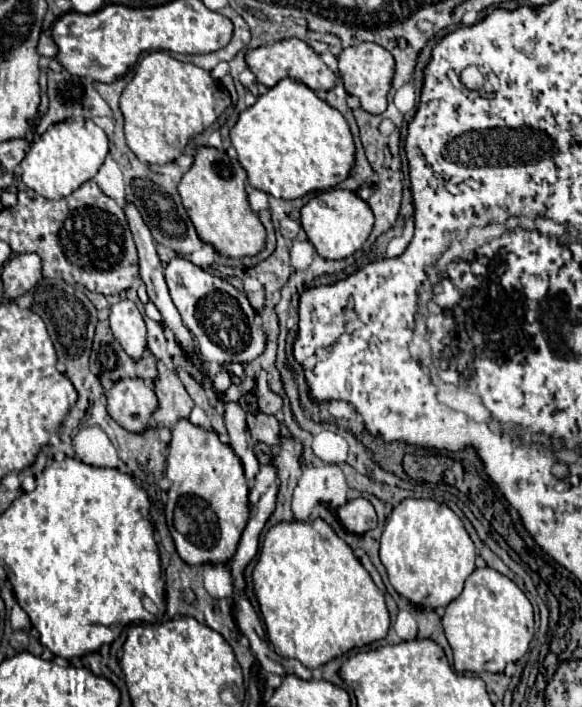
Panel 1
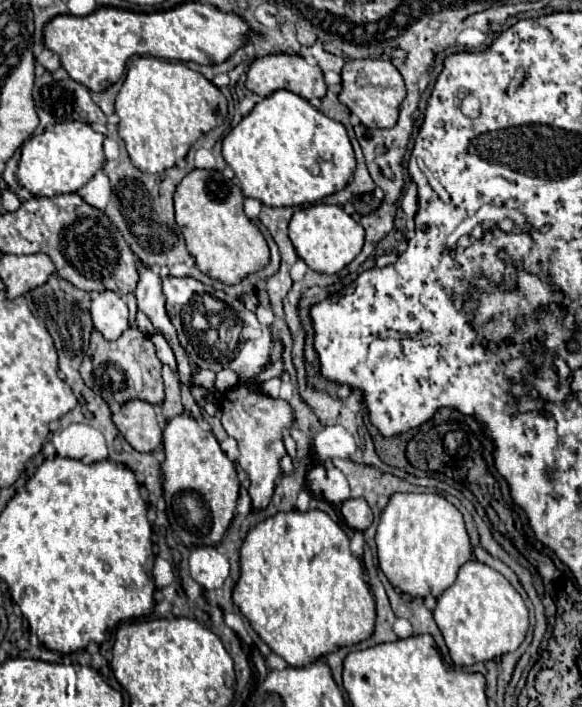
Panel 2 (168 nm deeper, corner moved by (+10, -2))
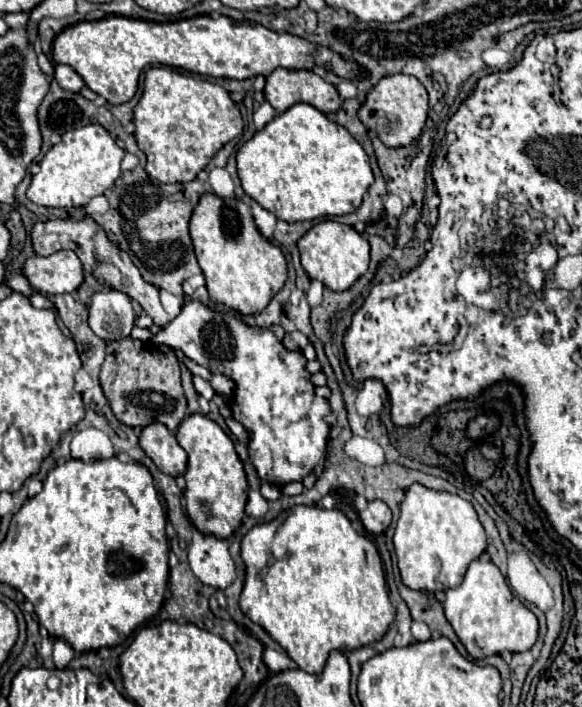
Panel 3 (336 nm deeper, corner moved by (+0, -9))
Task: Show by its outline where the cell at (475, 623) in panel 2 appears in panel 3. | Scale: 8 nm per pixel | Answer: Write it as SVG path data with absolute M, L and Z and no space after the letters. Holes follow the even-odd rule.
M471 562L461 586L455 590L447 590L443 610L445 618L449 620L473 660L503 654L505 650L513 654L527 652L537 640L537 616L513 596L503 574L493 562Z

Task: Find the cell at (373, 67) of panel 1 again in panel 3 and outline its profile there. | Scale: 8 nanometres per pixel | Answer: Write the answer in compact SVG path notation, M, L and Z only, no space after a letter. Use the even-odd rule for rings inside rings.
M389 74L383 76L365 96L365 102L359 108L359 120L365 124L367 130L375 130L379 140L385 146L397 148L407 146L415 138L419 138L423 124L427 120L427 90L415 76L407 74Z

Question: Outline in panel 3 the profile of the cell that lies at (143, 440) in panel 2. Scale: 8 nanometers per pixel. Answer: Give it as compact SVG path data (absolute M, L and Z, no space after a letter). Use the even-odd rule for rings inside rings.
M151 422L139 430L139 446L155 462L155 466L171 476L183 474L187 468L187 454L177 444L175 436L161 422Z

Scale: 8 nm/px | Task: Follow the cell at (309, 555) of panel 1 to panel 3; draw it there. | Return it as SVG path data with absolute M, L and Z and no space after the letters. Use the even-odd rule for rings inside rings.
M295 506L267 524L253 526L241 542L241 556L247 568L239 600L241 612L265 628L303 672L319 674L331 650L355 650L371 644L395 620L395 608L385 590L385 574L375 544L359 536L339 510Z

